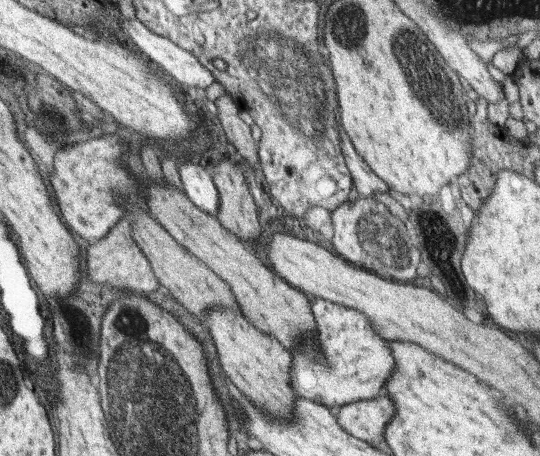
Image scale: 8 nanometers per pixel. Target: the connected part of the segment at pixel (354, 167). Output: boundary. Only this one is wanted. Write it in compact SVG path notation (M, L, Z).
M341 129L342 151L345 163L349 165L350 175L354 179L354 187L362 198L372 198L376 193L389 193L389 185L361 159L354 150L347 134Z

